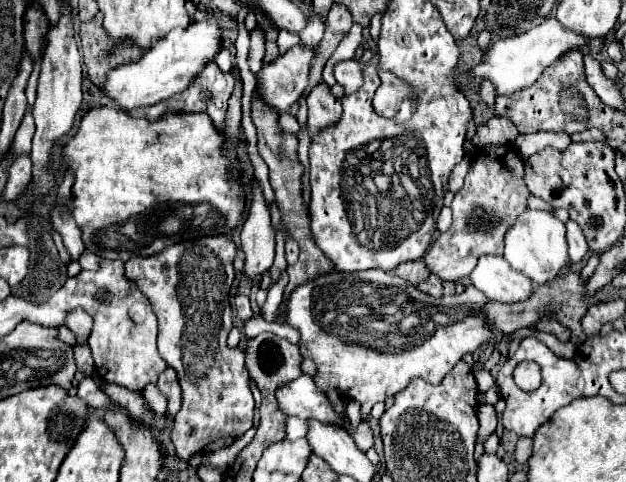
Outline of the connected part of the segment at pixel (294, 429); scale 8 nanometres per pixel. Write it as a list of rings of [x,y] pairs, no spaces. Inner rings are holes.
[[[287,417],[285,419],[285,439],[295,441],[307,435],[307,421],[299,419],[299,417]]]

